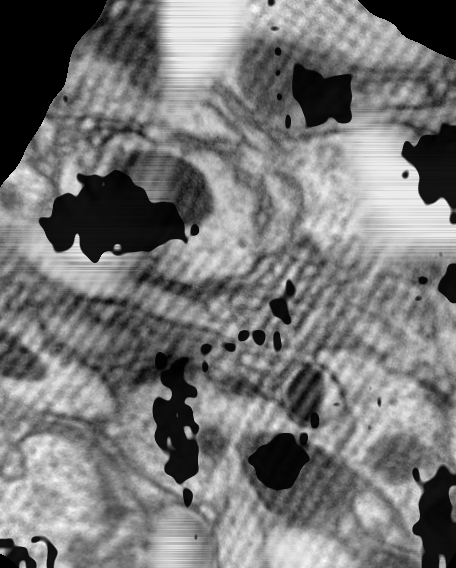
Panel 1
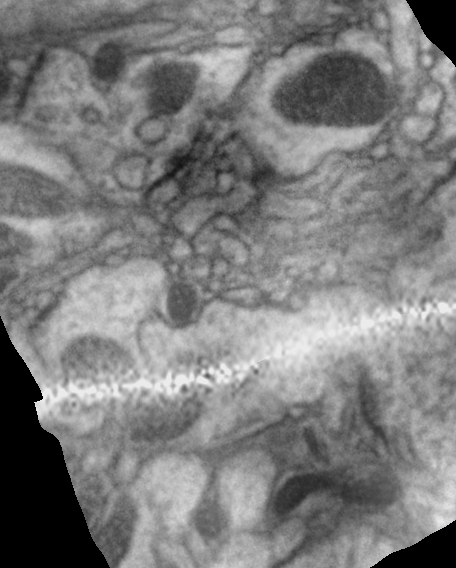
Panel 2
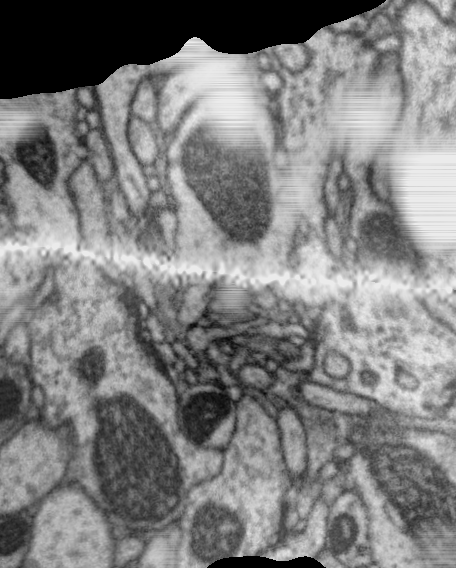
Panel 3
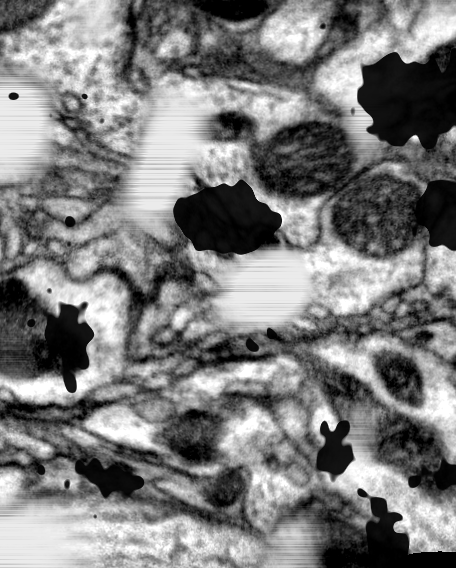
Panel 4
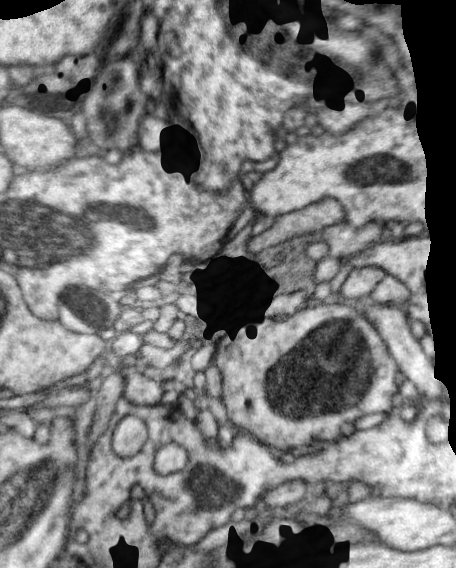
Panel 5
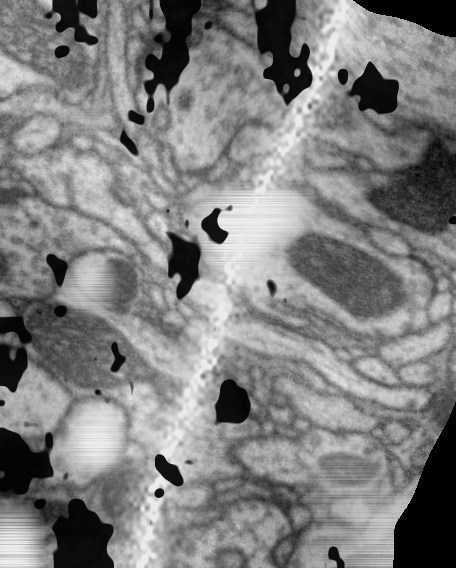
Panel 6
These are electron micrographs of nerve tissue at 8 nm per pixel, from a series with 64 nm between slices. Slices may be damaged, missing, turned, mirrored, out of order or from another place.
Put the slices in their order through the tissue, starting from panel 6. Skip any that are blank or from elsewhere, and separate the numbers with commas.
6, 1, 3, 5, 2, 4

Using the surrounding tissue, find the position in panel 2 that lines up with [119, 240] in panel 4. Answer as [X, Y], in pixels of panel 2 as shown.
[313, 197]

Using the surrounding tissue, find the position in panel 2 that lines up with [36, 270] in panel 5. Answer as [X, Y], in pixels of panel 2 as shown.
[175, 359]

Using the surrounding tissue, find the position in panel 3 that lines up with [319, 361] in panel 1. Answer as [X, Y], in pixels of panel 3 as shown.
[239, 401]

